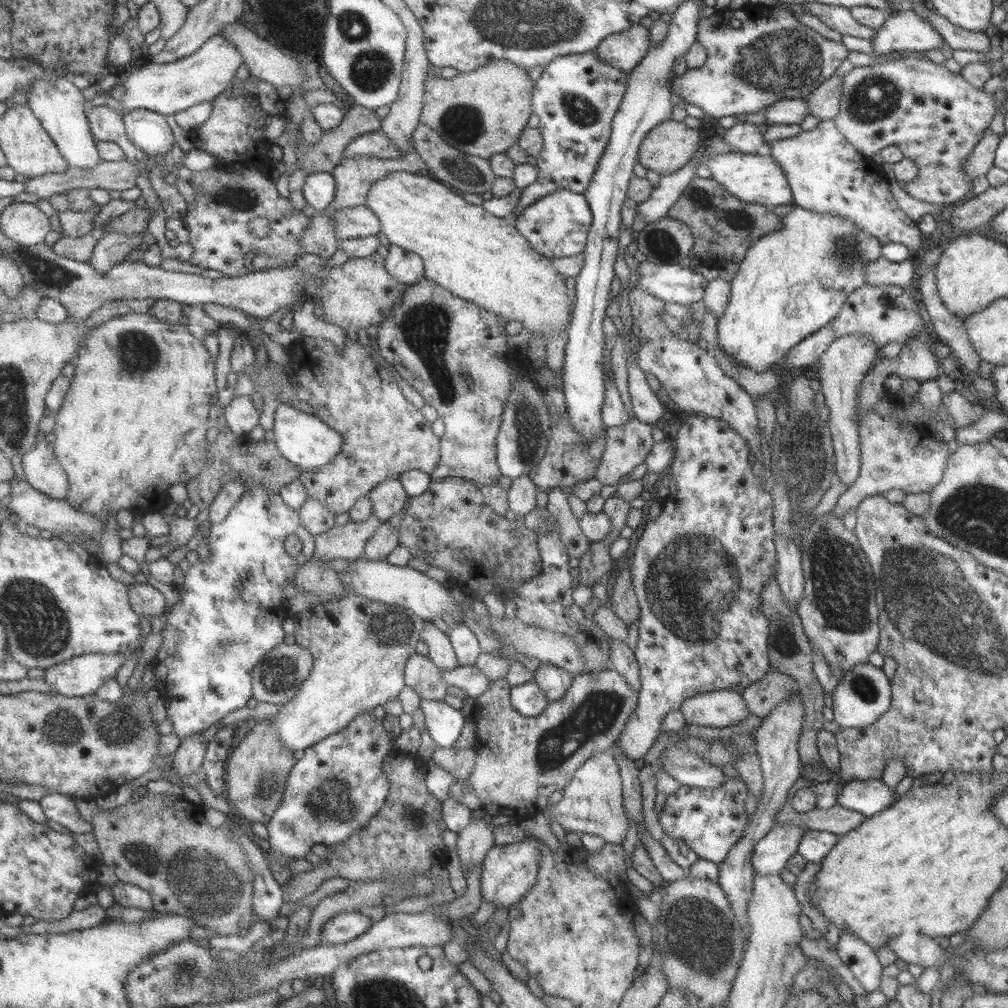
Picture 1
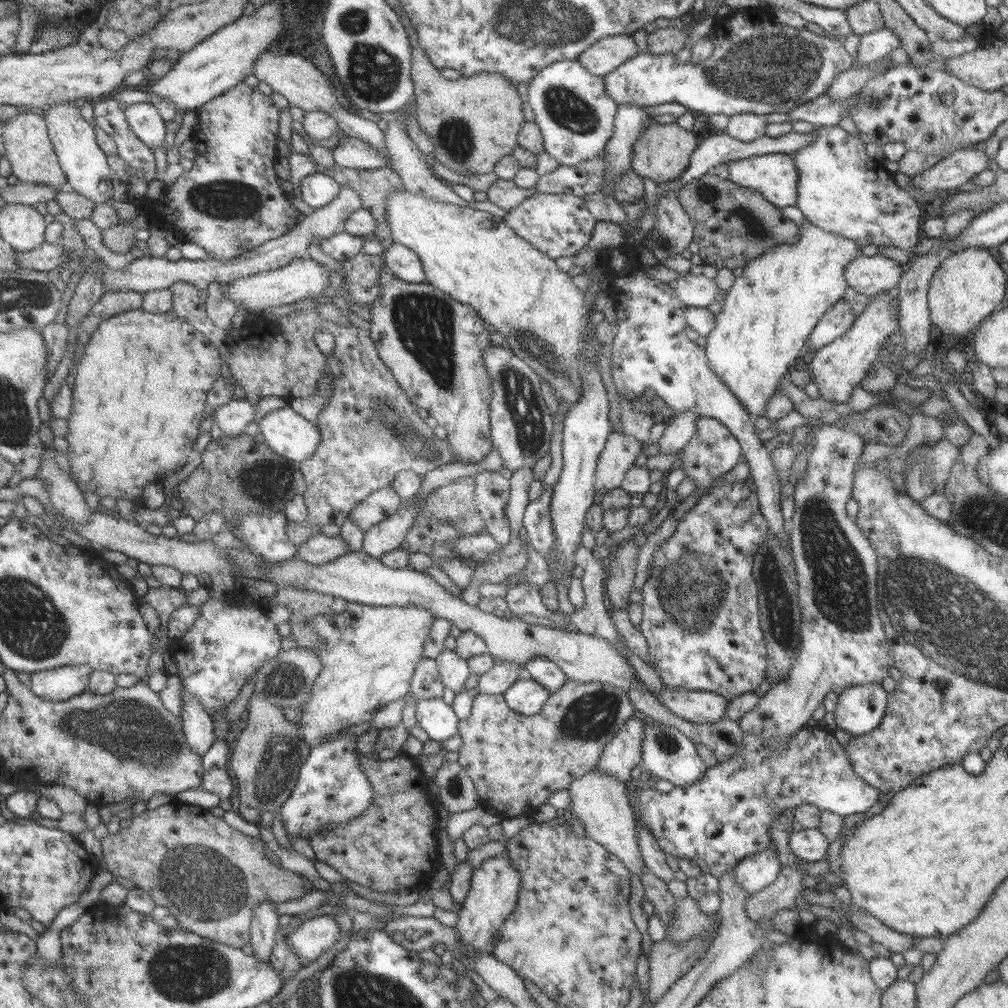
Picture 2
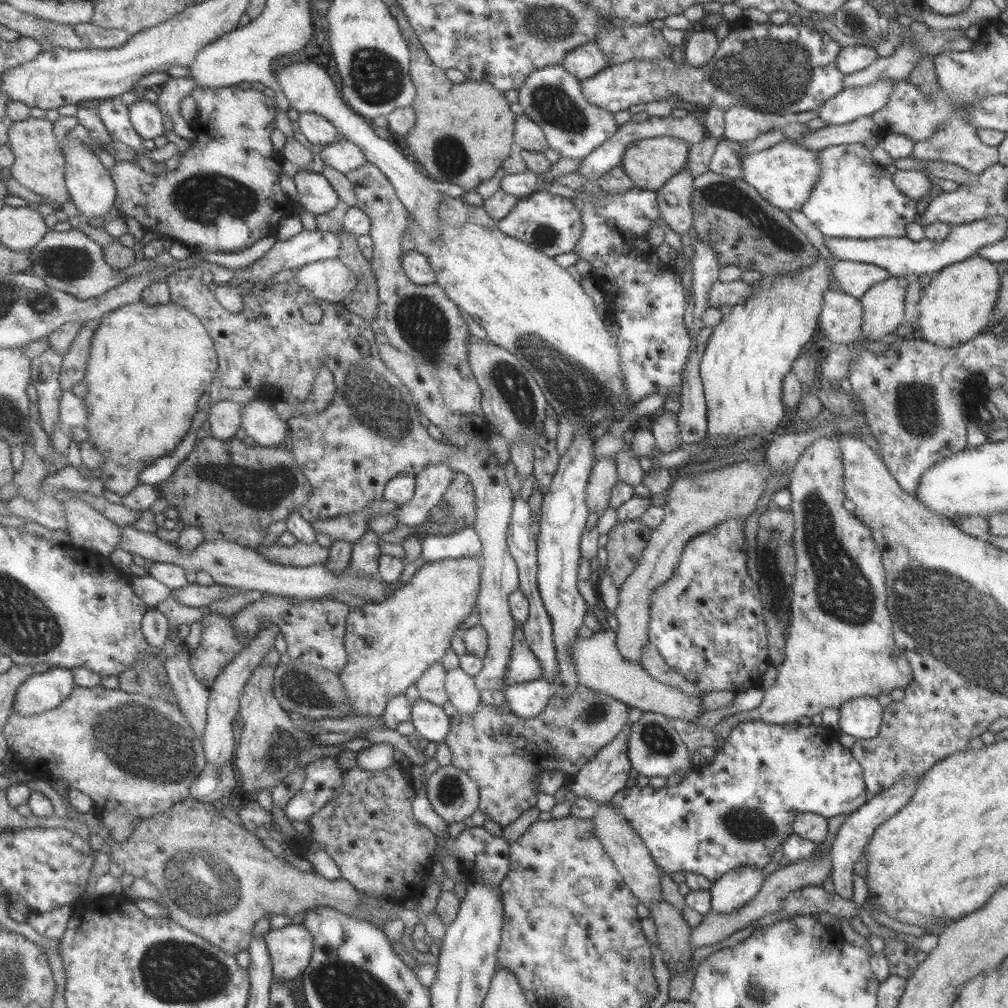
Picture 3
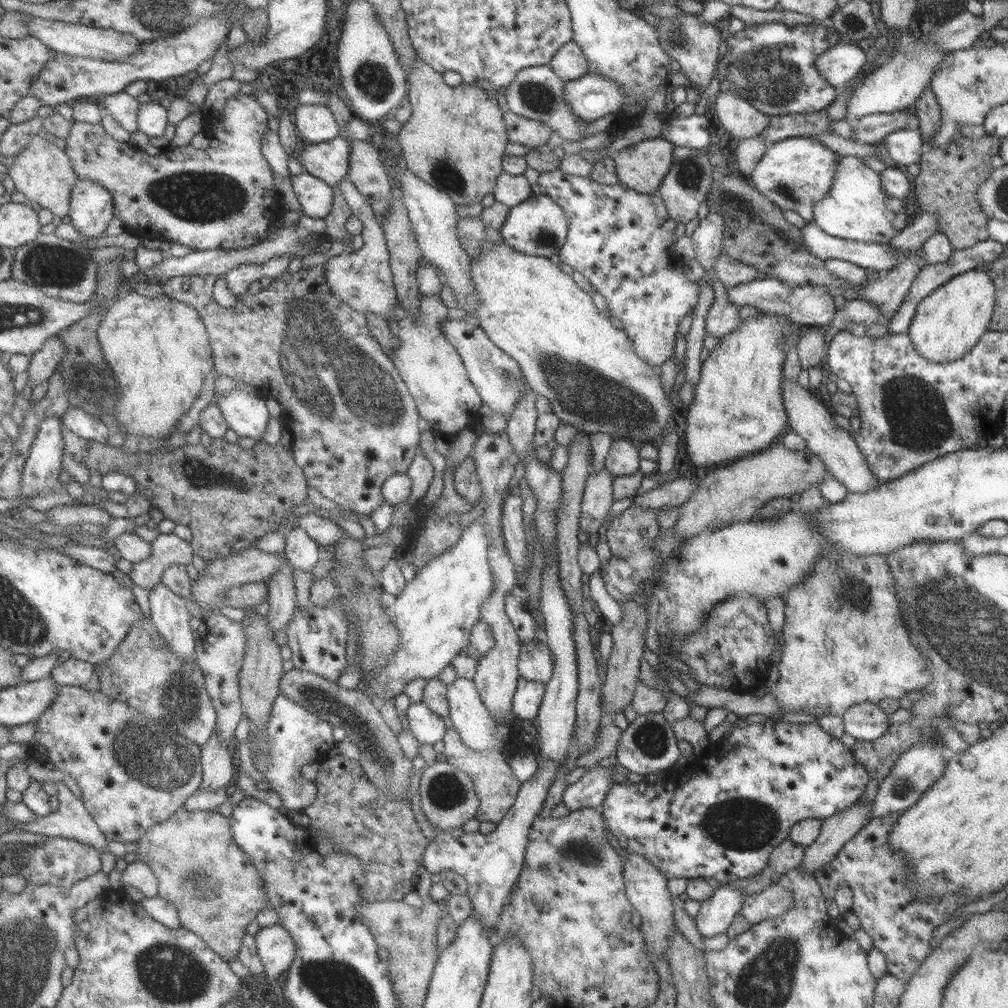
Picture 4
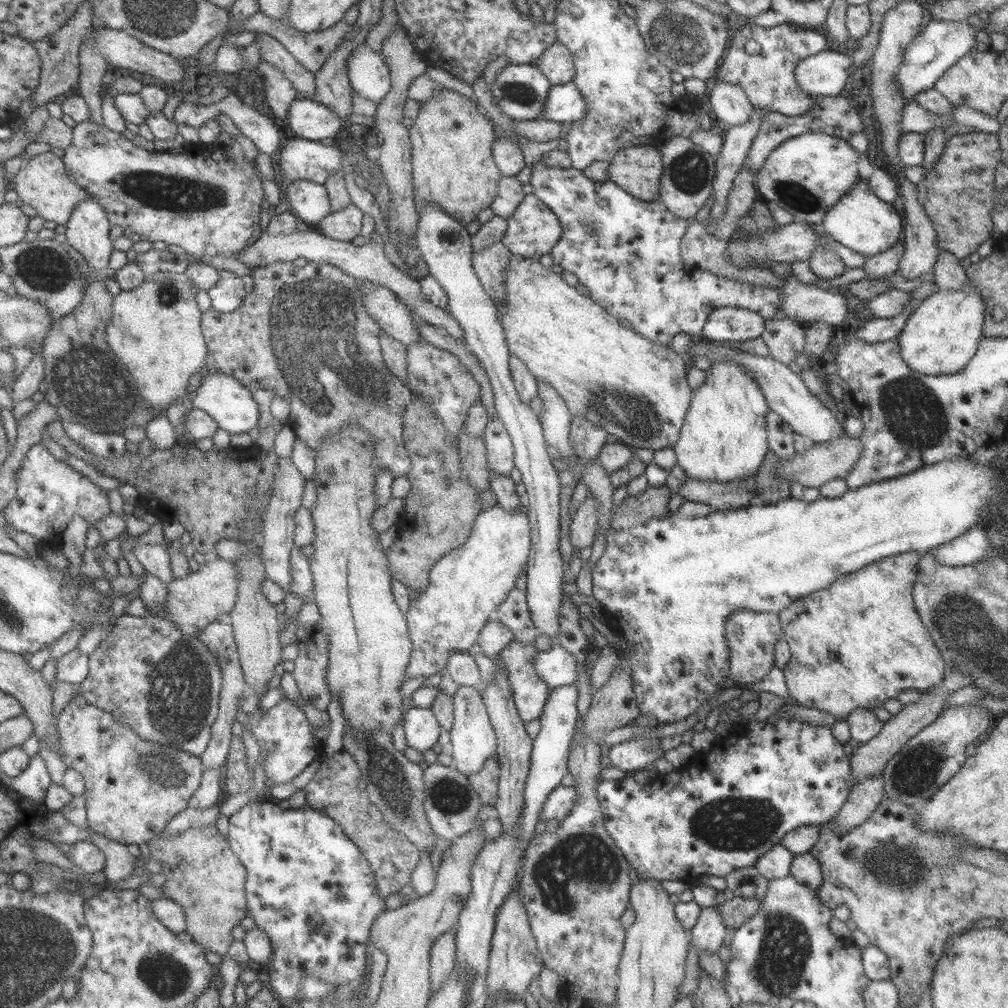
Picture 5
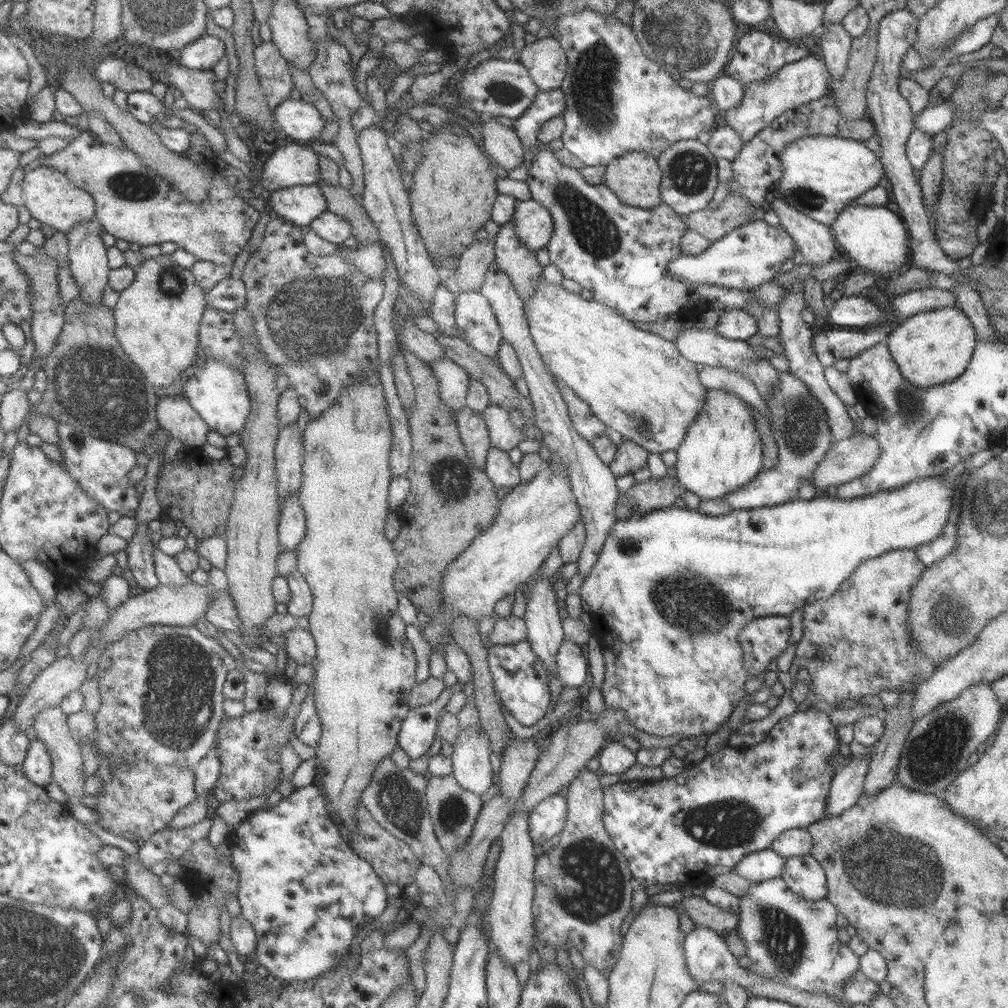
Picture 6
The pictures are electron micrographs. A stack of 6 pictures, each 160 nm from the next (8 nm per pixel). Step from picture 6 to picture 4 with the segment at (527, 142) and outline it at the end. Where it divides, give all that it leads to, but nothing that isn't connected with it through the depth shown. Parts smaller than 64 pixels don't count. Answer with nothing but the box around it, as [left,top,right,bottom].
[562,74,624,122]

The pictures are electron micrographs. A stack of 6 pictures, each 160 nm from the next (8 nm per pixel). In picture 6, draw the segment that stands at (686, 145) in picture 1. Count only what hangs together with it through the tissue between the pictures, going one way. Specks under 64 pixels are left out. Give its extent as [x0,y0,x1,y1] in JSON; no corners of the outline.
[602,150,662,210]

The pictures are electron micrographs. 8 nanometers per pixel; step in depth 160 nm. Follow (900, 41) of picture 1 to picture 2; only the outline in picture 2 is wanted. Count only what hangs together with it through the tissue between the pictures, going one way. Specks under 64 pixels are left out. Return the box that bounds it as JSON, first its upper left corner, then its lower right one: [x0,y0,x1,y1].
[854,27,899,64]

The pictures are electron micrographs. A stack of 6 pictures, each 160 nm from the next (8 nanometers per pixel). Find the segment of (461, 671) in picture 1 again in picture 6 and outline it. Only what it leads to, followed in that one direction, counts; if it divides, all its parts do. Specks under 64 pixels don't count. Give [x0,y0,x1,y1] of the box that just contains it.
[556,637,587,687]

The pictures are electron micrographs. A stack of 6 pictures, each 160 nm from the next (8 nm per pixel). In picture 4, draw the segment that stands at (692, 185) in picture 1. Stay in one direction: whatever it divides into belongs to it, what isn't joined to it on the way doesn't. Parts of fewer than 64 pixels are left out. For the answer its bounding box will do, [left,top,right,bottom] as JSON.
[705,175,864,291]

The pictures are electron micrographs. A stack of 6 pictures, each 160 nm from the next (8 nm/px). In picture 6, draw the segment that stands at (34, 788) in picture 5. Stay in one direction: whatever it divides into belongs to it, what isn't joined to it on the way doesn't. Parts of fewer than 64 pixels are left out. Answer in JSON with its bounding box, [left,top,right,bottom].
[23,739,54,788]

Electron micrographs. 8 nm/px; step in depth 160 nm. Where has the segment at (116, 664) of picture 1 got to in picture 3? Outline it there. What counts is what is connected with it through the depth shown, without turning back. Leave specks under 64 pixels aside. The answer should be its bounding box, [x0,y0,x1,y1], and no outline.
[14,666,77,716]

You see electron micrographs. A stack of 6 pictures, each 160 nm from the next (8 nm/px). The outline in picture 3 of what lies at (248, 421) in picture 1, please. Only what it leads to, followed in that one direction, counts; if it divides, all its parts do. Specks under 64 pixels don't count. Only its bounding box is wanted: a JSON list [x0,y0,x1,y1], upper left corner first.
[209,400,243,440]

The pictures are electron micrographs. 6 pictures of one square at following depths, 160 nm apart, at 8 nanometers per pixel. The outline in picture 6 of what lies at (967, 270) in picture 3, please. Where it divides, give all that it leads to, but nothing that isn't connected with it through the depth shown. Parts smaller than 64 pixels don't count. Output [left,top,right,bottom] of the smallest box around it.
[885,306,977,388]

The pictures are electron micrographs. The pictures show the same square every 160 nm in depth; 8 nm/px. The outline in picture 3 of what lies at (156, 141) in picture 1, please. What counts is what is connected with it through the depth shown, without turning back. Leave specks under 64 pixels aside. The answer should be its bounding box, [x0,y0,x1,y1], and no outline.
[130,99,165,139]

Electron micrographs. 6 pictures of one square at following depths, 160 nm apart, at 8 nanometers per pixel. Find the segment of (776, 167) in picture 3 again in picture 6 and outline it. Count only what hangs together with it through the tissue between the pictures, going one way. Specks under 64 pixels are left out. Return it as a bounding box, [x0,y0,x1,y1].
[771,136,886,227]

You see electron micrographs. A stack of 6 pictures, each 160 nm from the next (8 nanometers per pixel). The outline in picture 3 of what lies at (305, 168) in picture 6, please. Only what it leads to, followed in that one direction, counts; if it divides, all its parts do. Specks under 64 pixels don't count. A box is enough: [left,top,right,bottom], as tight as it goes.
[317,138,367,175]

